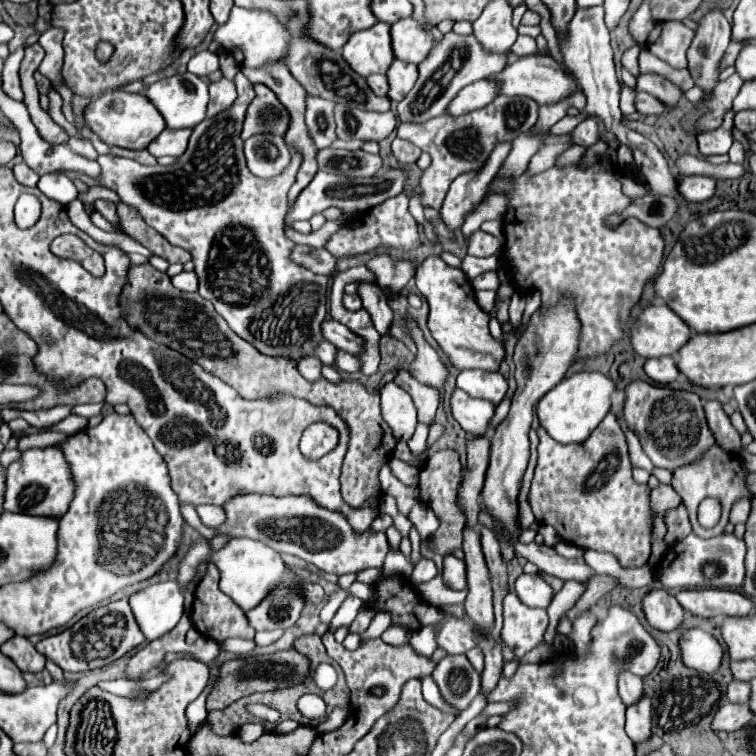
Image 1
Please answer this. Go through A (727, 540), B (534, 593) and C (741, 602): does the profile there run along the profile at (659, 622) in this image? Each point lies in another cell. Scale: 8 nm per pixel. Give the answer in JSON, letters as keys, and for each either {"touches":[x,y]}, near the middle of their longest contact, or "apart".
{"A":{"touches":[665,589]},"B":"apart","C":{"touches":[679,603]}}

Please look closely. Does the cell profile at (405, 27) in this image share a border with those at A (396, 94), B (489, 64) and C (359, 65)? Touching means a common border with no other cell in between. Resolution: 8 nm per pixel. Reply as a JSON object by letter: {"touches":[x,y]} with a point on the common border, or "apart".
{"A":{"touches":[406,61]},"B":{"touches":[428,53]},"C":{"touches":[391,42]}}

